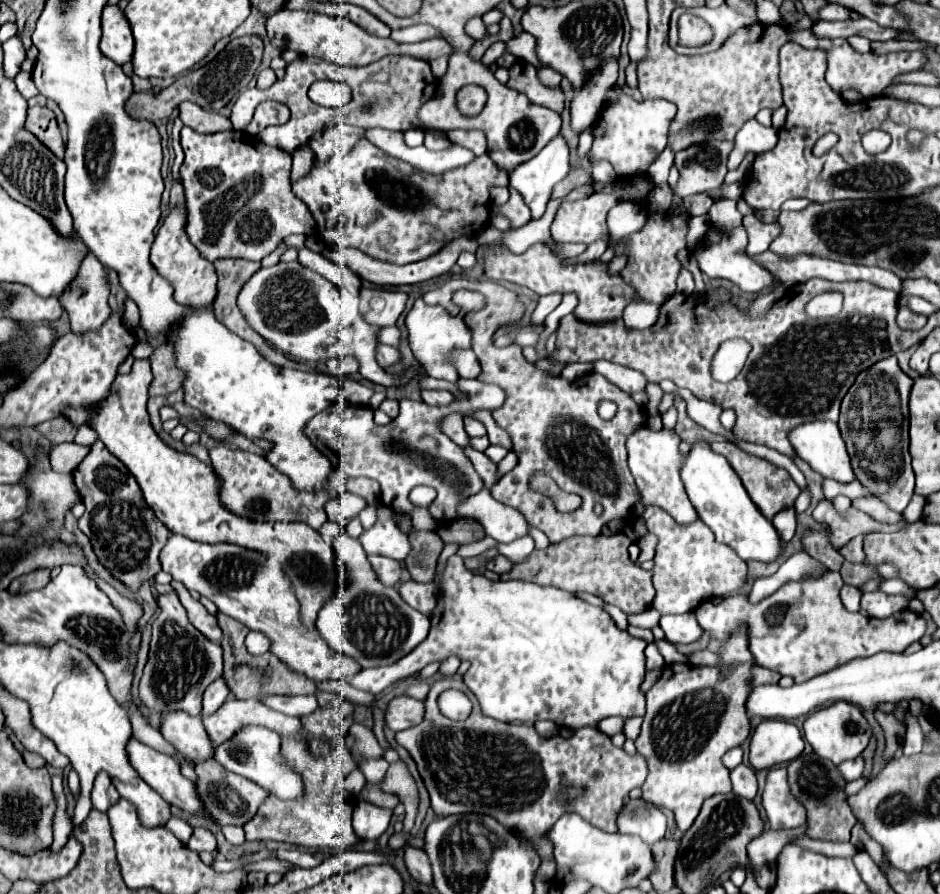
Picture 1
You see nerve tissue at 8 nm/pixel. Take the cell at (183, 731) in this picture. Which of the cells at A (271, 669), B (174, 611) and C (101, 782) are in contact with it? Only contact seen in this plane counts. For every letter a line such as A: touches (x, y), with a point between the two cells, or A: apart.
A: apart
B: touches (181, 710)
C: apart

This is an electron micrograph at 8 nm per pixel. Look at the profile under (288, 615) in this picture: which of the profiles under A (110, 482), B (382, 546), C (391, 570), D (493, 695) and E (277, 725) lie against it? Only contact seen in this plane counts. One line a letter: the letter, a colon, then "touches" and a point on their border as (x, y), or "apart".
A: touches (161, 551)
B: apart
C: apart
D: touches (355, 674)
E: apart

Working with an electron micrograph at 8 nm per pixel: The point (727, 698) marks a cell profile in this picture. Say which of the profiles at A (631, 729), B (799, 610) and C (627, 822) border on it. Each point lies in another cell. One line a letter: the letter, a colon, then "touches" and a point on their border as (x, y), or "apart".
A: touches (640, 729)
B: touches (748, 641)
C: touches (649, 803)

